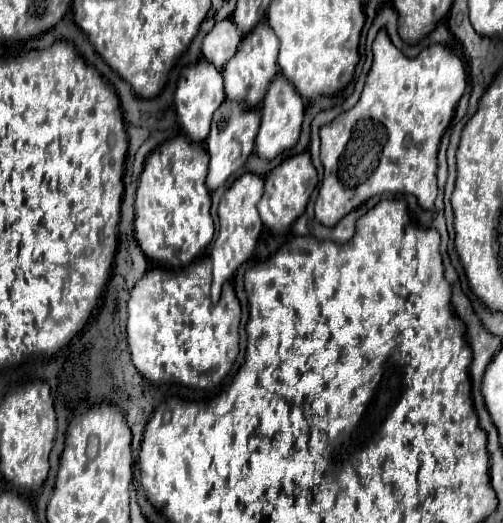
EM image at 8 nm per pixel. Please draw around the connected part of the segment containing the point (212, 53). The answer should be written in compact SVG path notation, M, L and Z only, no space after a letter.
M231 19L215 23L203 41L203 59L213 63L217 69L223 69L223 65L237 53L241 39L243 35Z

